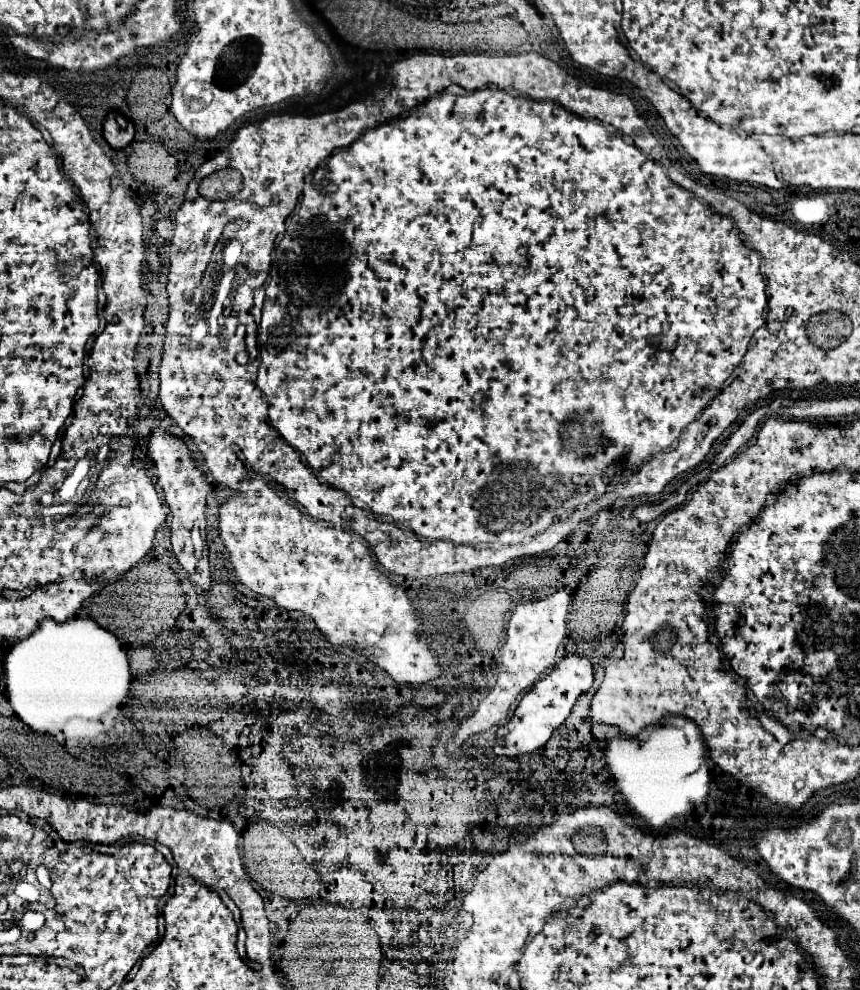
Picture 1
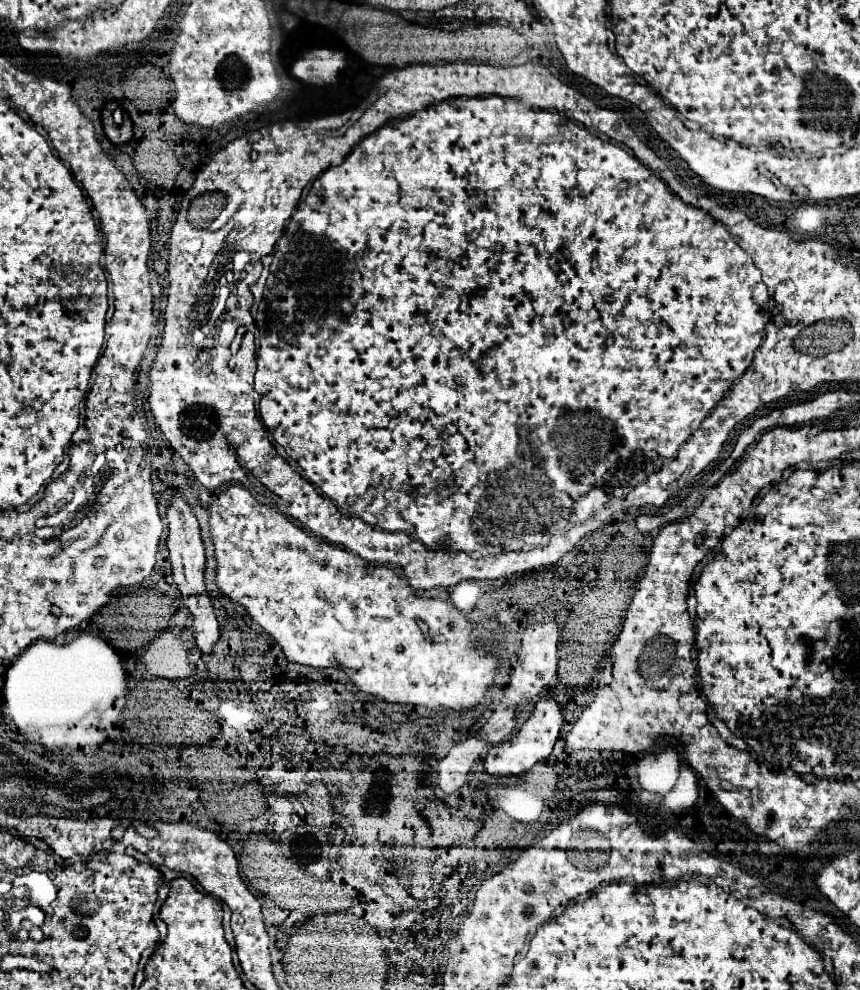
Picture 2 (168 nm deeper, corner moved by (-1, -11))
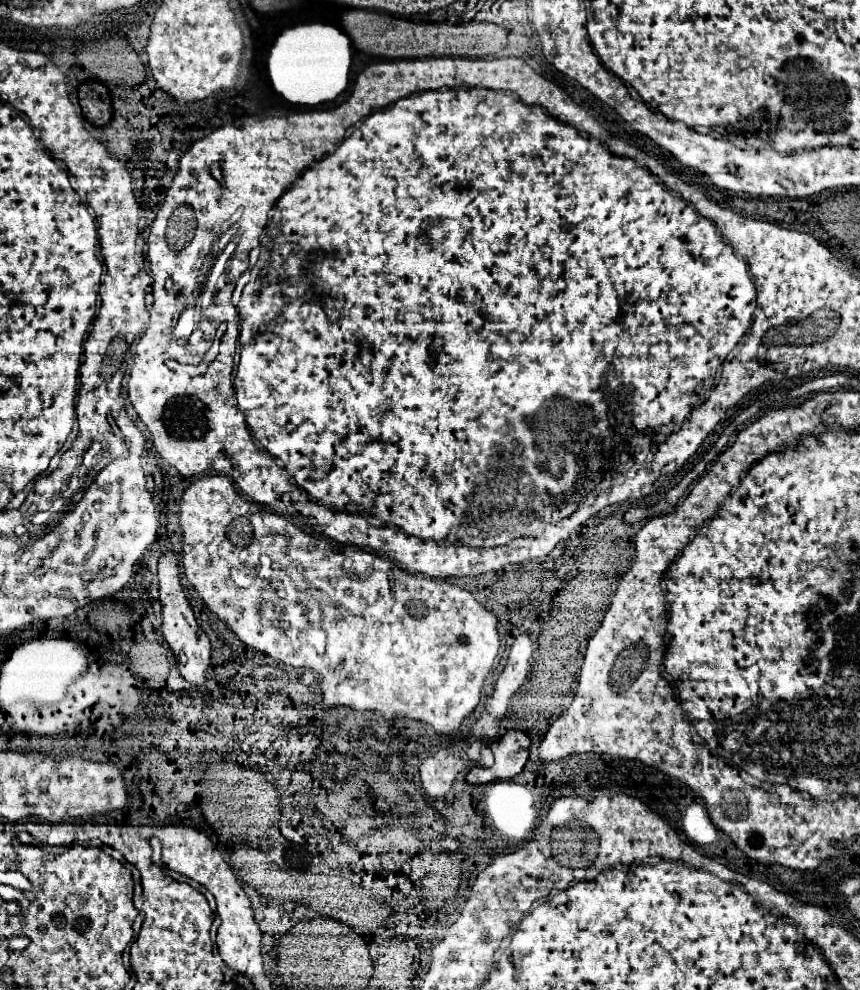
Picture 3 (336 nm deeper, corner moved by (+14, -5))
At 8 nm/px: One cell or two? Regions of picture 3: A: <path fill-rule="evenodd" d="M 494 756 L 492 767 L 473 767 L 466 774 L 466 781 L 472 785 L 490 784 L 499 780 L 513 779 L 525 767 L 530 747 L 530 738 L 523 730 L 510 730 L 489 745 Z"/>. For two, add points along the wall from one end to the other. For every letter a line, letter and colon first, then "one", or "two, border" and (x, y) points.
A: one

